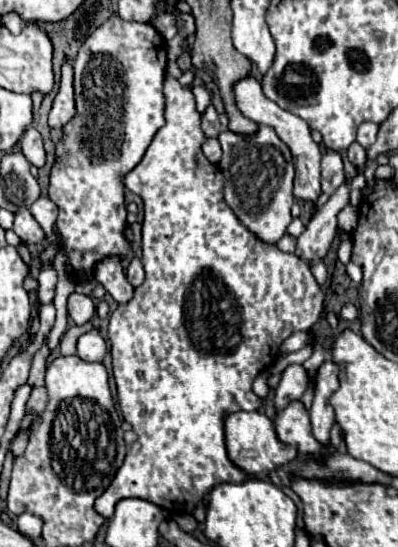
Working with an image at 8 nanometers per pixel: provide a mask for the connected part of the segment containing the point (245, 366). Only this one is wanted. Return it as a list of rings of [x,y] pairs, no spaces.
[[[166,75],[164,97],[166,97],[166,125],[154,135],[142,161],[130,173],[126,173],[122,179],[126,189],[130,189],[132,193],[136,193],[144,199],[142,265],[146,271],[146,279],[140,287],[134,289],[134,297],[128,303],[118,305],[118,309],[110,313],[108,337],[110,337],[110,353],[112,353],[112,371],[114,371],[114,379],[116,379],[116,387],[118,387],[118,405],[120,405],[122,417],[132,425],[134,433],[138,433],[138,439],[128,447],[126,459],[124,459],[122,467],[118,469],[114,481],[110,483],[106,493],[102,493],[102,497],[98,497],[98,501],[94,505],[96,511],[106,519],[110,519],[114,515],[116,503],[120,499],[128,499],[128,497],[146,499],[146,501],[162,507],[164,511],[192,513],[194,507],[202,501],[202,497],[206,493],[212,491],[214,485],[242,483],[242,481],[250,479],[246,471],[242,471],[228,459],[226,445],[224,445],[224,419],[228,413],[254,411],[260,407],[262,399],[252,391],[254,377],[266,367],[266,363],[274,363],[278,359],[278,347],[288,335],[292,335],[294,331],[310,331],[314,327],[314,323],[322,315],[322,301],[324,301],[324,293],[322,293],[320,285],[316,283],[308,261],[296,257],[294,253],[282,253],[276,245],[256,239],[256,235],[248,227],[244,227],[238,221],[238,217],[234,215],[234,211],[226,205],[222,173],[218,173],[218,167],[214,163],[206,161],[206,157],[200,149],[202,143],[206,141],[206,137],[200,129],[200,115],[196,111],[196,103],[194,103],[194,95],[192,95],[190,87],[182,87],[176,79]]]

